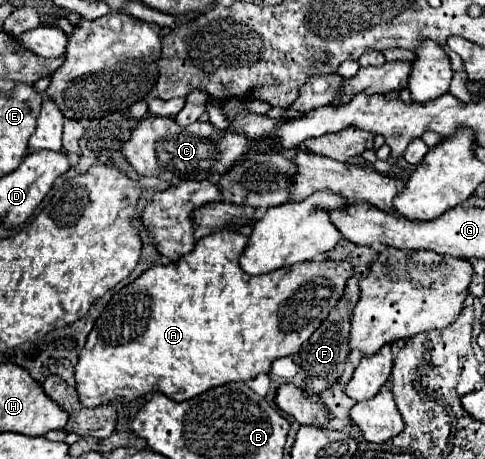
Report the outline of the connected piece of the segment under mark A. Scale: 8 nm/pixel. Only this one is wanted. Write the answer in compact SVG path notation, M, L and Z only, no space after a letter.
M225 228L225 230L211 232L209 236L199 238L195 242L195 248L189 254L181 256L177 262L157 264L157 266L145 270L135 282L123 286L117 294L113 294L113 298L109 300L109 304L105 306L101 316L95 320L95 326L87 338L85 348L79 354L79 362L75 366L75 382L77 382L77 392L79 392L81 404L93 408L93 406L105 404L115 398L133 400L133 398L139 398L149 392L163 392L165 396L173 398L175 402L183 402L183 400L189 400L213 386L221 386L227 382L247 382L261 372L269 372L273 360L297 354L301 350L301 344L317 330L317 326L321 326L321 322L329 316L333 306L337 306L337 302L341 300L341 294L345 292L345 284L353 276L353 266L349 266L349 262L341 262L341 260L321 260L321 262L295 264L291 268L279 268L275 272L261 274L261 276L249 276L239 266L239 256L243 254L247 242L249 242L249 236L245 236L239 230Z

